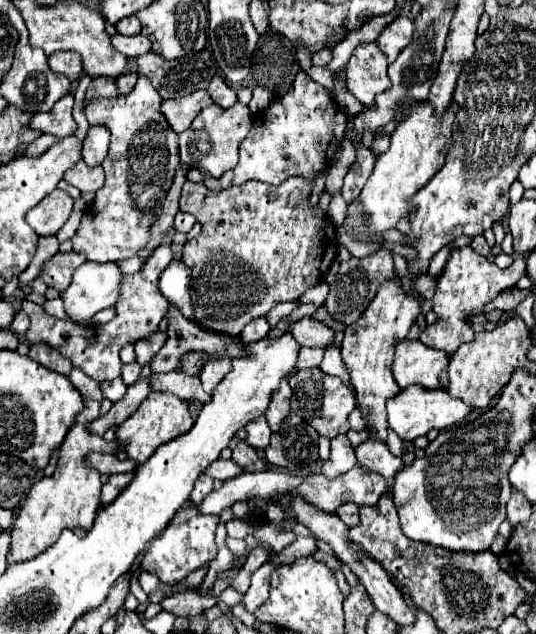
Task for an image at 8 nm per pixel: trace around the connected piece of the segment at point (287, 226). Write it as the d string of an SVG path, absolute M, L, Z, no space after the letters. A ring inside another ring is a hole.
M297 177L277 187L267 183L245 183L219 193L207 191L205 185L191 181L183 185L179 199L181 211L191 213L203 225L203 233L183 247L183 263L191 269L193 321L197 325L237 337L251 319L265 317L277 303L297 301L325 277L337 253L337 235L333 223L327 217L319 217L319 209L309 205L309 195L309 183Z

